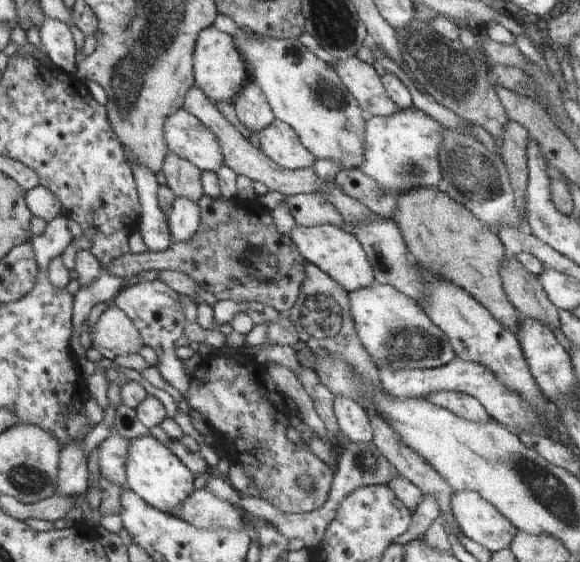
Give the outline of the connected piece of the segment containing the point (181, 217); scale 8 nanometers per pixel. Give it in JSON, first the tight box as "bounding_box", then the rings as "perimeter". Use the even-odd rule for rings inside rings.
{"bounding_box":[167,197,201,241],"perimeter":[[[176,197],[167,219],[173,241],[189,241],[201,221],[199,206],[191,198]]]}

